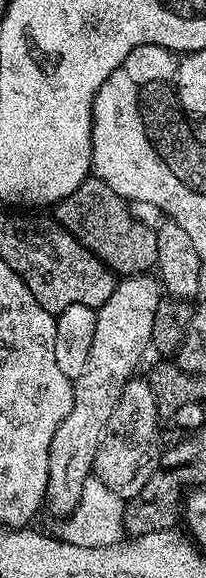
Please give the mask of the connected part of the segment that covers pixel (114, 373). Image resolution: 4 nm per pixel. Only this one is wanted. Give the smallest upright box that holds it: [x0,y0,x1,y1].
[46,275,161,519]

